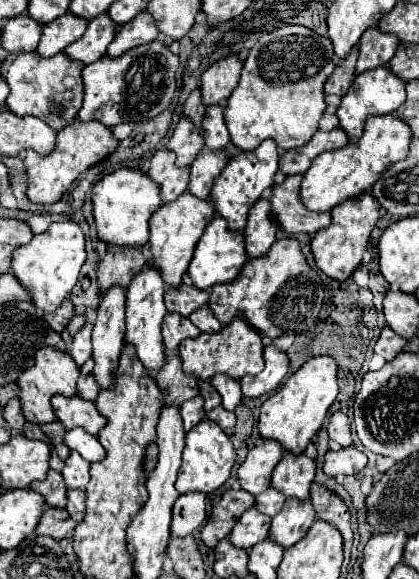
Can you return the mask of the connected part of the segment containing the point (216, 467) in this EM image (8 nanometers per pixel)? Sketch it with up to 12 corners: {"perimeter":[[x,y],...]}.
{"perimeter":[[214,421],[186,433],[178,493],[212,493],[236,451]]}

